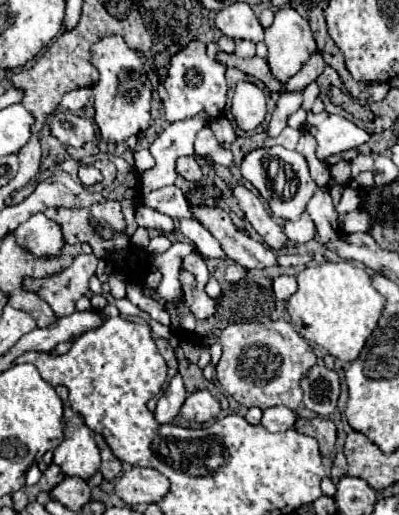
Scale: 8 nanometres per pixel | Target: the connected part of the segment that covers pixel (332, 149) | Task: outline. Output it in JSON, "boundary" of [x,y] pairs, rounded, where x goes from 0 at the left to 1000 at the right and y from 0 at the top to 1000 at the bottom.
{"boundary":[[[772,217],[772,233],[762,241],[762,252],[777,256],[792,268],[792,307],[817,318],[817,307],[877,287],[892,287],[927,272],[927,260],[907,249],[897,249],[887,237],[822,221],[822,217]]]}

